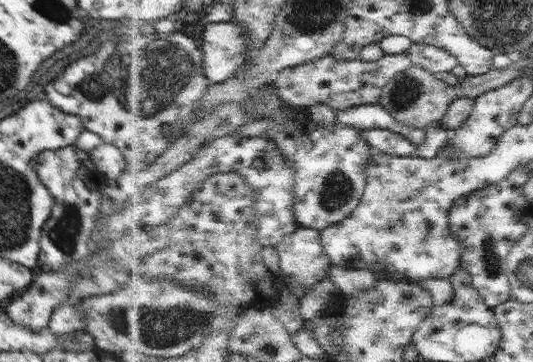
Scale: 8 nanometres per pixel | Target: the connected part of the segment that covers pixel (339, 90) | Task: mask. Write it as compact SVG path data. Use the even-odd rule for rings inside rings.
M385 54L376 61L341 59L329 55L284 69L279 73L277 86L284 103L291 106L310 108L314 105L329 104L340 112L365 104L381 104L388 83L397 74L406 72L414 65L410 54Z

